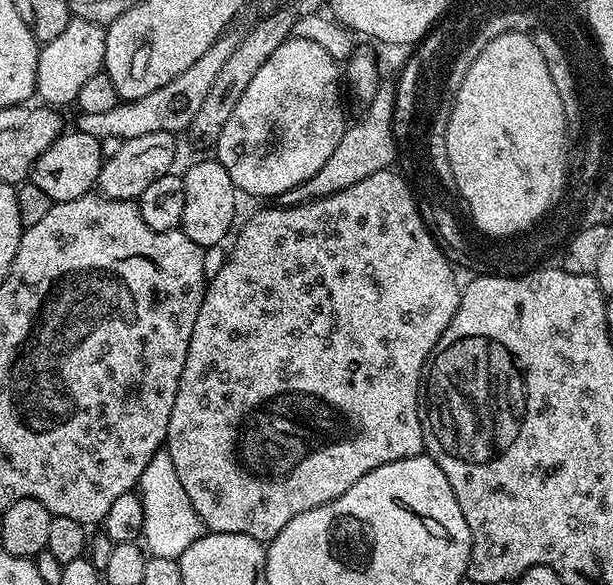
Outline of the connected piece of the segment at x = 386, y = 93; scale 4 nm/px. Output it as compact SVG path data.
M383 80L372 100L365 102L362 118L355 125L354 122L347 124L346 134L336 143L336 151L332 151L324 167L320 167L312 179L304 179L304 183L281 193L276 198L277 204L302 205L316 197L334 195L336 191L344 191L344 187L352 187L352 183L360 183L360 179L368 179L368 175L376 175L376 171L391 168L398 155L394 138L394 97L395 82Z

